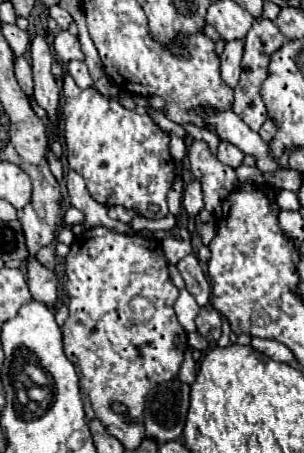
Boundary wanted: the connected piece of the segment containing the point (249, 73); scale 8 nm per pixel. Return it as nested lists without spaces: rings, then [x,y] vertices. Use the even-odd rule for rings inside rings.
[[[259,17],[253,27],[249,29],[249,33],[245,35],[245,55],[243,55],[243,71],[241,71],[241,79],[235,87],[235,101],[233,101],[233,111],[251,127],[252,130],[258,132],[263,123],[267,121],[267,111],[263,107],[263,99],[259,95],[261,83],[267,77],[267,67],[269,67],[269,59],[271,55],[285,43],[285,37],[281,35],[281,31],[277,29],[277,25],[269,19]]]

